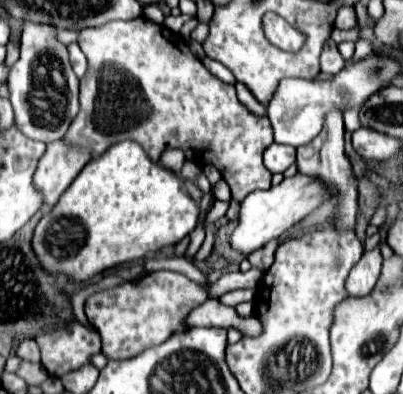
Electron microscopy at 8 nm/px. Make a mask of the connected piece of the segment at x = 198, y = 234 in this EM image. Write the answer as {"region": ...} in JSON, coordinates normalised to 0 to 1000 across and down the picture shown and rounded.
{"region":[[[494,569],[474,594],[469,594],[469,604],[474,604],[474,614],[469,614],[469,624],[464,624],[464,640],[459,640],[459,655],[479,655],[484,650],[484,640],[499,629],[499,619],[504,619],[504,609],[509,609],[509,584],[504,584],[504,569]]]}

